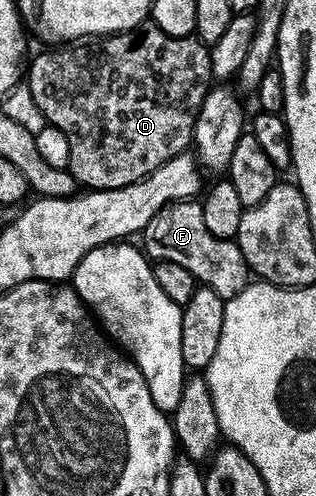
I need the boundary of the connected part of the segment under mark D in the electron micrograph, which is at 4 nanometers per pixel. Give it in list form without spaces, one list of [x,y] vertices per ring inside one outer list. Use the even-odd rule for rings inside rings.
[[[141,25],[133,31],[118,31],[114,35],[102,35],[89,37],[83,41],[64,45],[61,51],[53,55],[31,56],[26,67],[26,84],[33,97],[33,103],[44,114],[45,120],[51,126],[62,129],[66,133],[66,141],[70,141],[70,161],[68,170],[81,188],[94,191],[109,191],[125,187],[131,183],[145,179],[154,169],[158,169],[166,161],[170,161],[175,155],[183,155],[192,147],[192,134],[194,133],[194,121],[198,117],[198,109],[202,109],[202,101],[206,97],[209,87],[213,86],[212,78],[212,52],[205,44],[195,37],[170,37],[162,33],[155,25]]]

